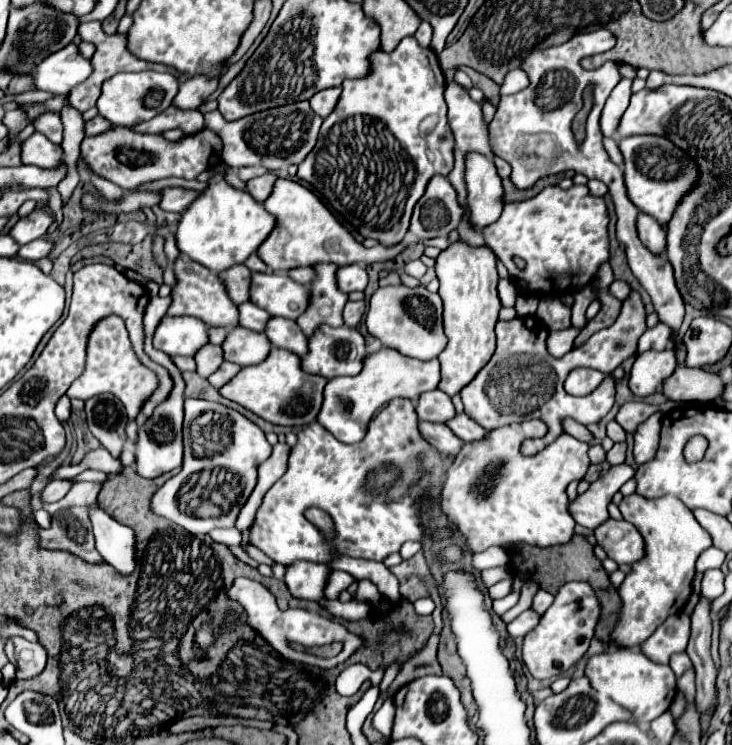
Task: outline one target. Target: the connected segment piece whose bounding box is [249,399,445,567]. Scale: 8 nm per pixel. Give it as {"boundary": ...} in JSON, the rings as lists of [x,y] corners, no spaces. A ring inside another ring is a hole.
{"boundary":[[[393,399],[371,419],[365,439],[355,445],[345,445],[337,441],[317,421],[305,425],[297,433],[297,445],[291,449],[287,473],[263,497],[263,503],[255,515],[255,523],[249,529],[249,543],[261,549],[275,563],[289,567],[295,561],[331,563],[335,555],[383,561],[387,555],[397,553],[405,541],[421,541],[423,527],[419,523],[419,507],[415,503],[425,493],[433,493],[437,487],[441,487],[445,481],[445,473],[441,453],[435,451],[421,437],[415,423],[415,417],[409,417],[409,399]],[[383,467],[395,471],[395,475],[399,475],[399,483],[393,483],[391,487],[381,487],[377,491],[365,489],[369,475],[383,471]],[[309,507],[319,507],[331,515],[335,523],[333,539],[326,541],[319,529],[305,519],[305,509]]]}

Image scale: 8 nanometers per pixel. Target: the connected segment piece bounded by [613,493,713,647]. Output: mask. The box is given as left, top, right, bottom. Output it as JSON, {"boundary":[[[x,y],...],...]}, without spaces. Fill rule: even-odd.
{"boundary":[[[637,493],[621,501],[623,519],[637,527],[645,539],[645,559],[631,565],[633,573],[625,577],[619,587],[623,599],[621,621],[615,627],[615,641],[623,647],[641,645],[653,631],[675,613],[681,613],[681,607],[691,595],[691,579],[695,575],[697,557],[713,545],[711,535],[697,523],[691,509],[687,509],[677,497],[665,495],[659,499],[645,499]]]}

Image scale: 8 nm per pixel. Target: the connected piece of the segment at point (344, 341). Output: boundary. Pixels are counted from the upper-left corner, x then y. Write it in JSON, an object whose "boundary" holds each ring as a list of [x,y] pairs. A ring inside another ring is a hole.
{"boundary":[[[319,327],[319,331],[309,339],[309,353],[301,359],[301,367],[307,373],[333,379],[339,375],[357,375],[363,369],[363,359],[367,357],[365,339],[357,329],[351,327]]]}

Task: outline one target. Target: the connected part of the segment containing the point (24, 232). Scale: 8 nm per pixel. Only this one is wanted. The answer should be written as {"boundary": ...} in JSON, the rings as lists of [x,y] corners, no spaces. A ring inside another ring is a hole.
{"boundary":[[[35,209],[29,217],[17,221],[9,235],[11,235],[19,245],[27,245],[27,243],[43,237],[43,235],[47,233],[47,229],[49,229],[51,223],[53,223],[53,219],[51,219],[47,213],[43,213],[41,209]]]}

